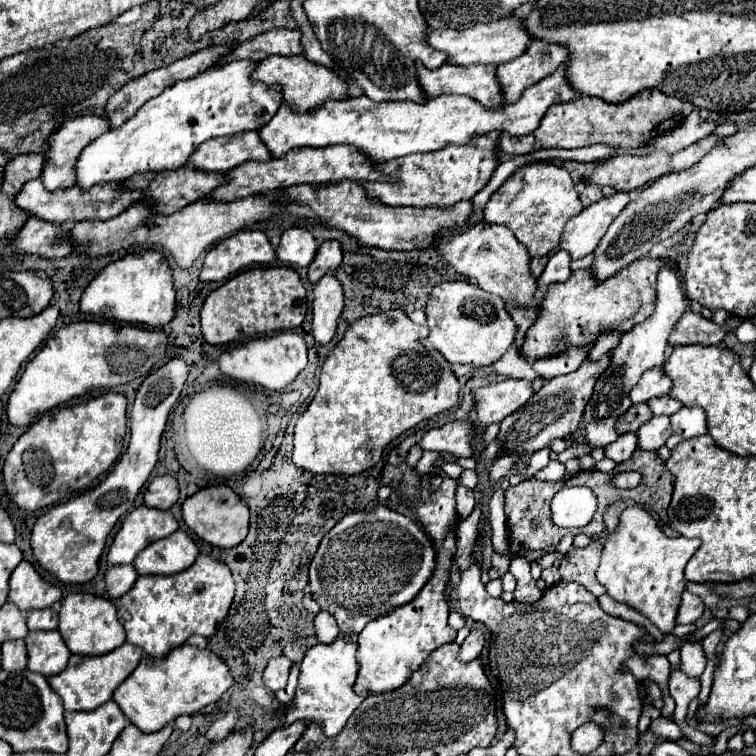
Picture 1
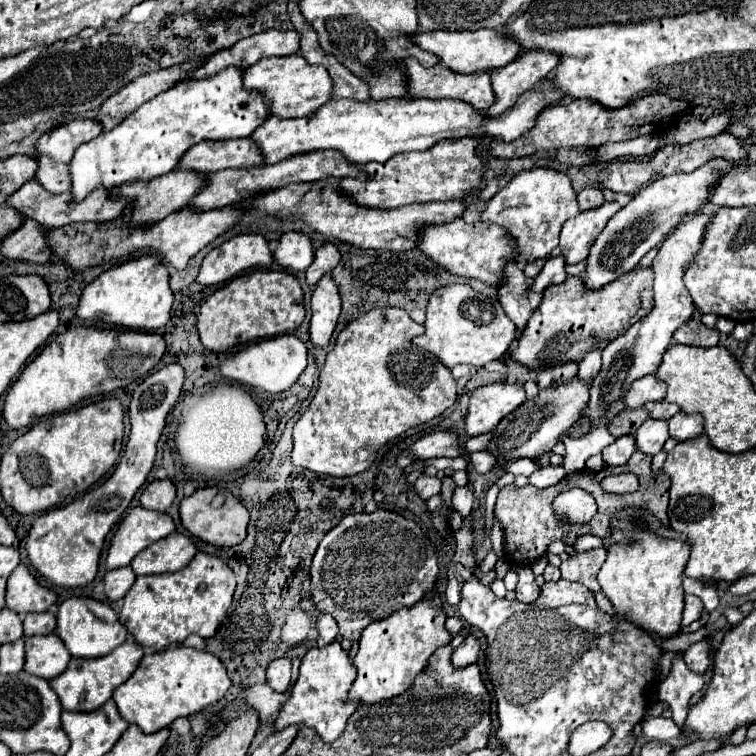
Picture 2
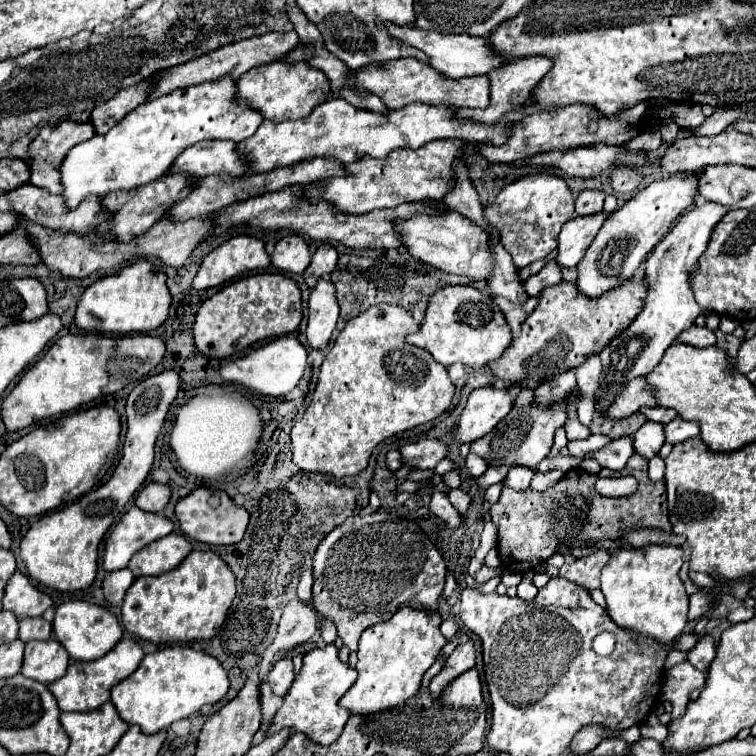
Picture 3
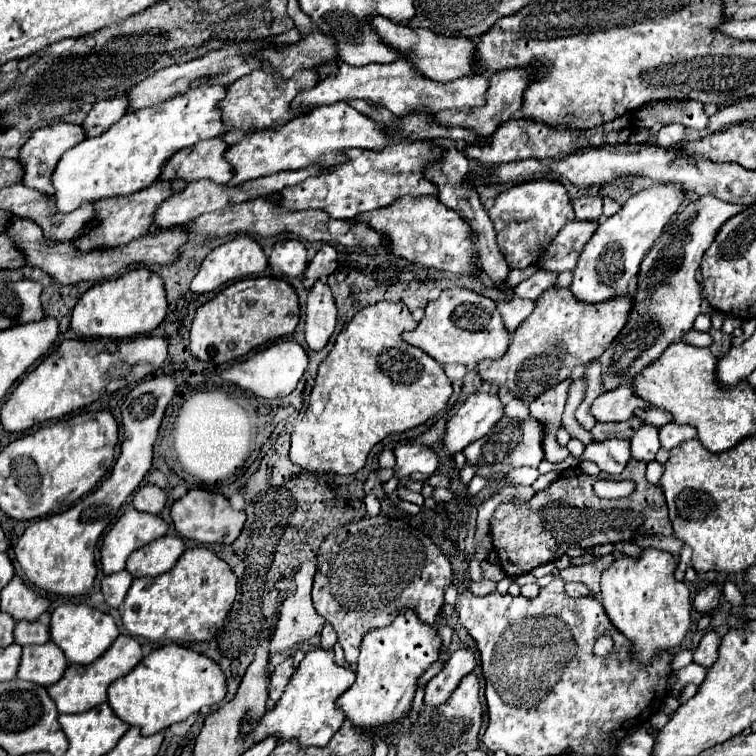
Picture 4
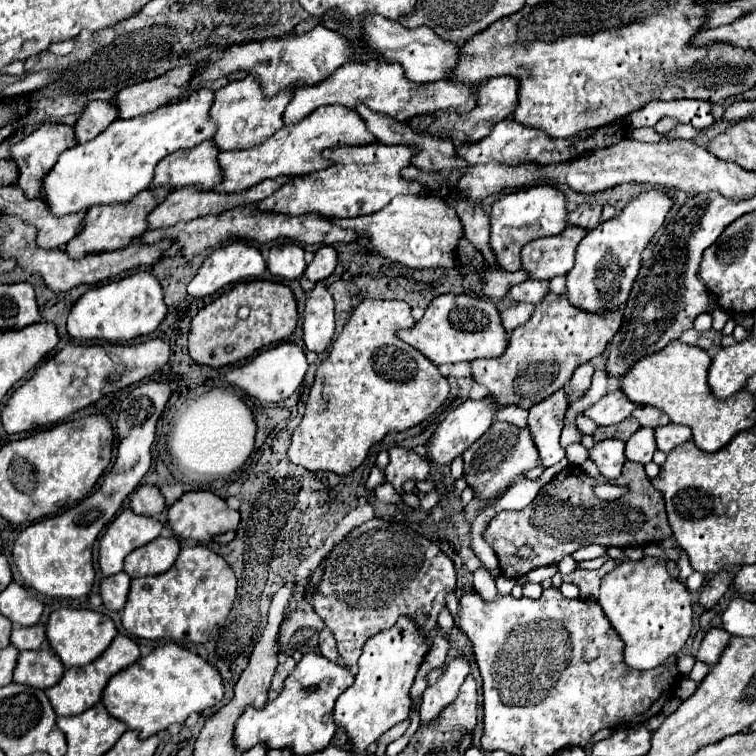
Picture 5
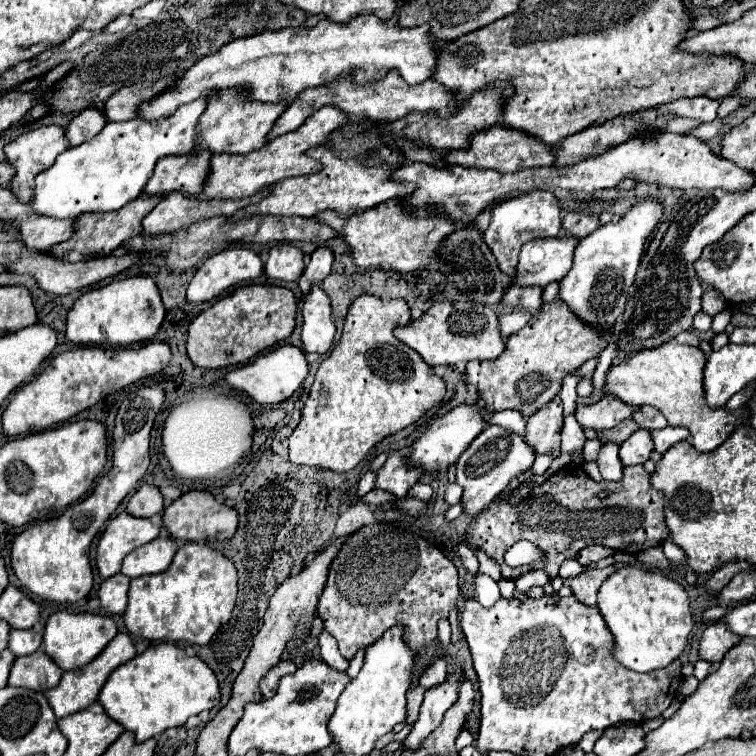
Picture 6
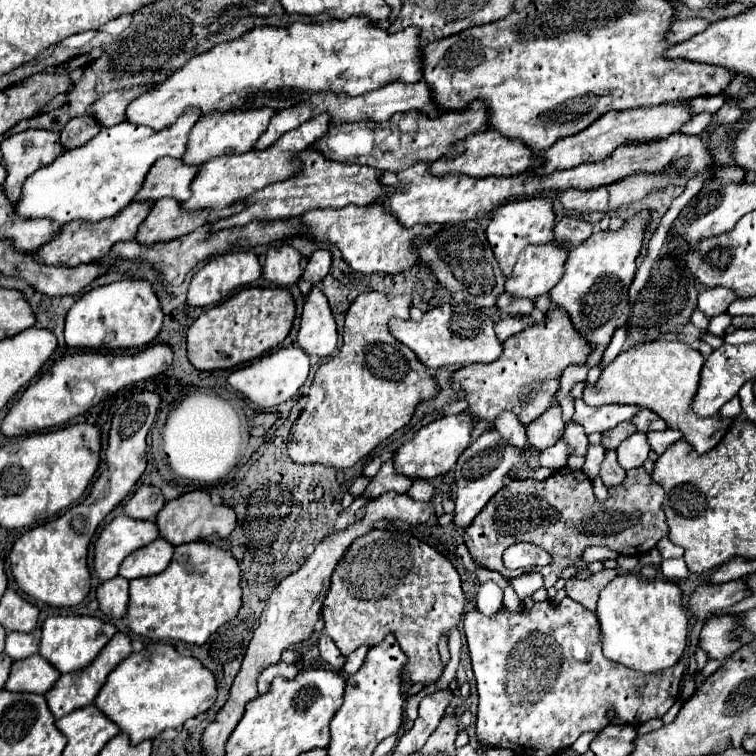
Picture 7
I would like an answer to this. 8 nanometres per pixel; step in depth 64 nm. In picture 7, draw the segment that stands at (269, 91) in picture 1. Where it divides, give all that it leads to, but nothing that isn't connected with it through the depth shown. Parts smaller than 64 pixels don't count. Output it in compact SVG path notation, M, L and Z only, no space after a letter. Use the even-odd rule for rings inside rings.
M188 108L176 124L158 132L132 122L102 128L88 144L64 150L52 164L40 168L28 178L24 182L22 200L16 204L16 214L22 218L50 218L60 224L68 224L72 220L98 222L118 214L134 200L150 166L158 158L182 158L190 128L198 118L200 112Z

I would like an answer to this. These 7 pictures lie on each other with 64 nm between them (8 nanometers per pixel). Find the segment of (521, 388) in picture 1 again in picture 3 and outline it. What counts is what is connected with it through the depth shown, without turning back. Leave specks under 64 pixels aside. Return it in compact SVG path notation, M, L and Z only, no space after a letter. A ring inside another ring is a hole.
M484 386L472 390L468 404L456 424L454 440L464 444L486 436L514 408L514 400L516 396L512 396L506 388Z

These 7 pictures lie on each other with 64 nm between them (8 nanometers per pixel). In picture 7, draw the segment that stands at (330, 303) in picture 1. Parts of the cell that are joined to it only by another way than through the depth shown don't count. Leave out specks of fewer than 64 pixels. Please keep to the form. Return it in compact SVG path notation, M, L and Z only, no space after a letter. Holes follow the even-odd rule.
M314 286L312 292L306 296L302 324L298 330L298 344L308 354L326 358L336 350L336 342L338 342L336 322L330 312L328 300L324 292Z

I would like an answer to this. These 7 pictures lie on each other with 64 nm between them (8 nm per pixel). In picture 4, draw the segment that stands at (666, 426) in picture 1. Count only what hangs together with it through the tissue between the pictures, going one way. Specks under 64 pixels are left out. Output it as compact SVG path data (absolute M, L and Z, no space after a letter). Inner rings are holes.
M644 424L630 440L632 444L632 458L642 460L642 462L652 462L658 448L660 448L660 440L658 440L658 428Z

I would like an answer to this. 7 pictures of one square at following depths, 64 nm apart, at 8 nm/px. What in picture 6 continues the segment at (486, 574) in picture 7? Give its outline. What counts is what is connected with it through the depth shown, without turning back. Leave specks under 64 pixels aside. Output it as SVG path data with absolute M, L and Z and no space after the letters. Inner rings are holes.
M476 548L476 556L478 556L478 560L480 560L480 570L478 570L478 572L488 574L488 576L492 576L492 578L498 582L502 576L500 576L500 566L496 564L496 560L490 558L486 552L482 552L480 548Z

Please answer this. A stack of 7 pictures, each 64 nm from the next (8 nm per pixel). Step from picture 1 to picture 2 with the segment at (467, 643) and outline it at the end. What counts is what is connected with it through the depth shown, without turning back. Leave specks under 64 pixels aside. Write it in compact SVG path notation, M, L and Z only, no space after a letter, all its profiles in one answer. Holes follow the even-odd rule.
M468 634L466 640L454 650L452 664L456 668L462 668L466 664L474 664L478 660L478 652L480 652L480 640L474 634Z

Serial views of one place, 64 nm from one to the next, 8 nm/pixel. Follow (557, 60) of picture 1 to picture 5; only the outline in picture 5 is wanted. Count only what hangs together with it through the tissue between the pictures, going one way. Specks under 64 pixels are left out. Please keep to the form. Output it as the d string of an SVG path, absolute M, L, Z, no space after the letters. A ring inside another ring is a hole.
M496 76L486 80L480 90L478 90L478 106L472 112L466 114L458 114L458 112L436 112L436 114L424 114L424 116L416 116L408 122L408 126L412 130L416 128L436 128L436 126L444 126L444 128L462 128L474 142L482 140L484 136L490 134L490 128L506 118L510 118L510 112L514 112L514 108L518 106L518 80L514 80L514 76Z

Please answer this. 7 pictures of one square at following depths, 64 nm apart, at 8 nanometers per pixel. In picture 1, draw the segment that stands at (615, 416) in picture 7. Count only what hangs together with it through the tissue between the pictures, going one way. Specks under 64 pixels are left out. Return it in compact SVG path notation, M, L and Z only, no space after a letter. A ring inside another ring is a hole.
M658 366L658 368L650 368L650 372L642 374L640 382L632 388L630 398L632 398L634 404L648 402L654 396L668 394L670 388L672 388L672 380L666 376L664 366Z

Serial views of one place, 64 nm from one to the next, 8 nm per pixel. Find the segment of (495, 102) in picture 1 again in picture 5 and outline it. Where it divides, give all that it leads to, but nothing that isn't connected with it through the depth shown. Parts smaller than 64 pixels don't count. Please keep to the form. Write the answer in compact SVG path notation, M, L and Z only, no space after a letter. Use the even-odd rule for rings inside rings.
M366 62L366 64L344 64L330 76L330 80L322 80L322 84L314 84L310 88L298 88L294 98L290 100L284 112L284 124L296 124L310 112L326 104L342 104L346 108L356 108L358 104L366 104L374 112L384 112L394 116L400 122L406 122L418 114L432 114L438 110L460 110L468 112L474 108L474 92L478 92L478 84L458 84L454 80L438 80L426 84L414 84L406 80L402 72L402 64L386 64L386 62Z

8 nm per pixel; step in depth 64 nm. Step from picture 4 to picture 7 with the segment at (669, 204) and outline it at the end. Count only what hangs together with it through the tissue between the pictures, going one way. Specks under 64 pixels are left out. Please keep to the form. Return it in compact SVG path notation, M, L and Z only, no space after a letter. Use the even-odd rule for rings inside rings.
M642 210L624 222L624 226L616 232L594 232L588 240L570 252L562 280L550 290L552 302L570 314L576 330L594 346L594 352L586 362L588 368L600 364L602 352L610 344L612 332L618 326L618 318L626 312L628 288L636 274L636 258L640 256L644 232L650 220L650 212Z

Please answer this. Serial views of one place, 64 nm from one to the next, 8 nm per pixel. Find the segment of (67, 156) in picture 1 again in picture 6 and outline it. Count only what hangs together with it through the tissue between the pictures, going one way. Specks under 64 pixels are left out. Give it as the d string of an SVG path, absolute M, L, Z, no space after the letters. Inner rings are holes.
M40 126L40 128L36 128L36 130L28 130L28 132L24 132L22 136L18 136L16 140L12 140L12 142L8 142L6 144L6 148L4 148L4 152L6 152L6 156L8 156L8 162L16 168L16 176L12 178L12 182L10 182L10 188L12 188L12 192L22 200L22 202L30 202L34 196L34 178L40 174L40 172L44 172L44 170L48 170L52 164L54 164L54 160L56 160L56 156L60 154L60 152L64 152L66 148L70 148L70 142L66 140L66 132L64 132L64 128L62 126Z

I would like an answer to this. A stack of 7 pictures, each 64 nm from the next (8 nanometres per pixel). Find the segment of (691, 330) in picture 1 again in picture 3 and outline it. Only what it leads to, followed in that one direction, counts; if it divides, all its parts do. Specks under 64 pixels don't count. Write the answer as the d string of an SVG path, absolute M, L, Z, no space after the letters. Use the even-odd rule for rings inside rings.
M692 324L686 332L682 332L682 336L678 336L678 340L690 346L698 346L698 348L706 348L706 346L714 346L716 344L716 336L712 330L708 330L706 326L696 326Z

